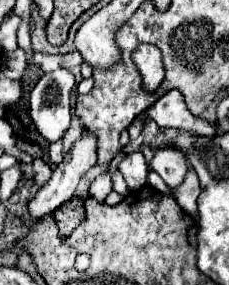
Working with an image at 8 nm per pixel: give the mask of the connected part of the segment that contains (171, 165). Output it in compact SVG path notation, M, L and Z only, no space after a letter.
M159 147L157 155L151 163L151 169L157 171L171 189L175 189L175 187L179 187L179 183L183 183L187 171L189 171L189 165L179 151L169 149L169 147Z

